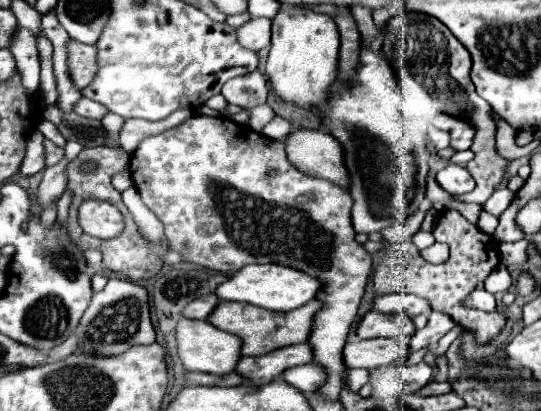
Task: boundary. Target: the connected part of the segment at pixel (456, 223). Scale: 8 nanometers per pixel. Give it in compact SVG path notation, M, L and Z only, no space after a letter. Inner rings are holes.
M446 210L438 217L438 224L434 228L434 238L436 242L442 242L450 246L450 258L444 264L430 264L426 262L420 252L410 246L404 250L390 250L388 256L378 264L374 272L374 288L378 294L388 294L388 292L406 292L406 294L416 294L432 306L432 310L444 310L444 314L452 316L452 320L462 326L466 332L472 332L478 344L490 344L496 340L504 326L506 326L506 316L504 314L488 314L480 310L468 310L462 308L462 300L474 290L478 282L484 282L490 272L498 266L500 258L496 254L498 242L494 236L482 232L478 226L470 224L458 210Z

